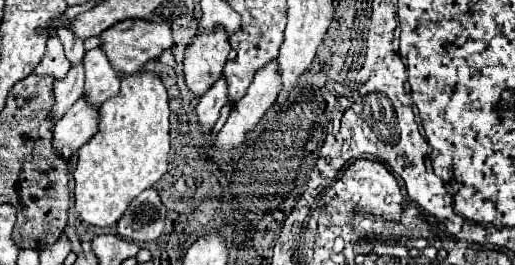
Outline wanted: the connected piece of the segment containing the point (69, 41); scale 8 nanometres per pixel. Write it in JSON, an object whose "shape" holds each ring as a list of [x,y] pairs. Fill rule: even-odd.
{"shape":[[[62,27],[56,31],[56,35],[58,35],[58,39],[60,39],[62,45],[64,45],[66,59],[68,59],[72,65],[80,63],[80,59],[84,57],[84,45],[82,45],[82,41],[76,39],[76,35],[72,35],[72,31],[62,29]]]}

